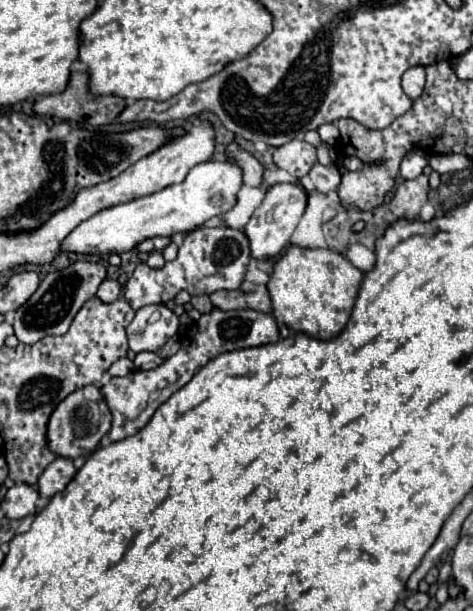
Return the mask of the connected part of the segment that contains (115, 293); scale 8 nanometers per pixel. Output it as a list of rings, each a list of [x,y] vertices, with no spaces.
[[[104,279],[102,285],[98,287],[98,293],[96,293],[96,295],[98,295],[104,303],[112,303],[114,299],[120,297],[120,293],[122,293],[122,285],[120,285],[118,281],[114,281],[114,279]]]

